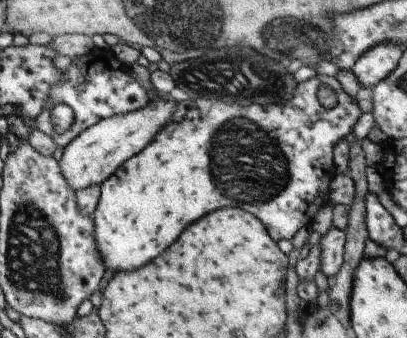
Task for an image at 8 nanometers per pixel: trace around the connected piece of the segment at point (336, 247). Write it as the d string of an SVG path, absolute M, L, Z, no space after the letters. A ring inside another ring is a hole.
M331 226L320 239L321 272L331 283L343 267L346 243L347 232L337 226Z

